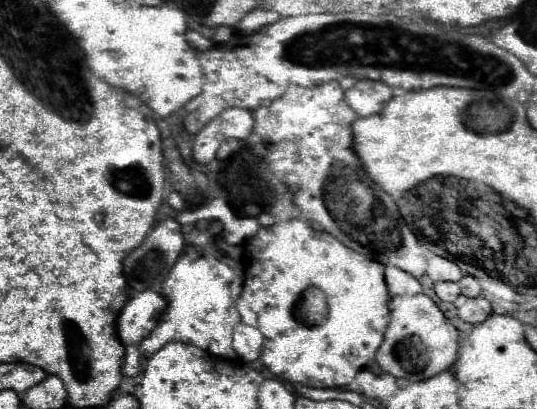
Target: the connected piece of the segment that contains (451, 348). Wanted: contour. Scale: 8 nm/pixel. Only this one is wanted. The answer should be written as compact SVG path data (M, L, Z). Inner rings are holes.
M424 293L400 295L390 299L390 323L384 341L376 353L376 363L396 379L422 381L430 379L456 363L458 357L458 331L444 317L436 301Z

